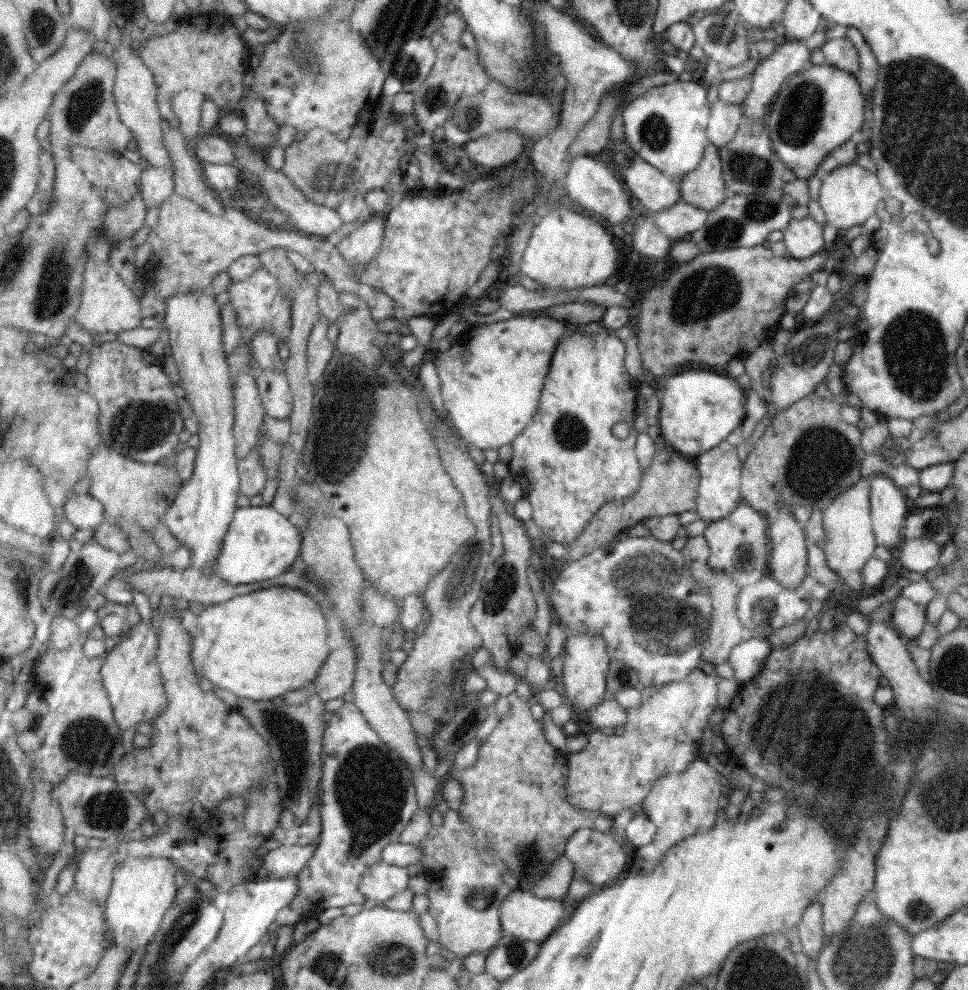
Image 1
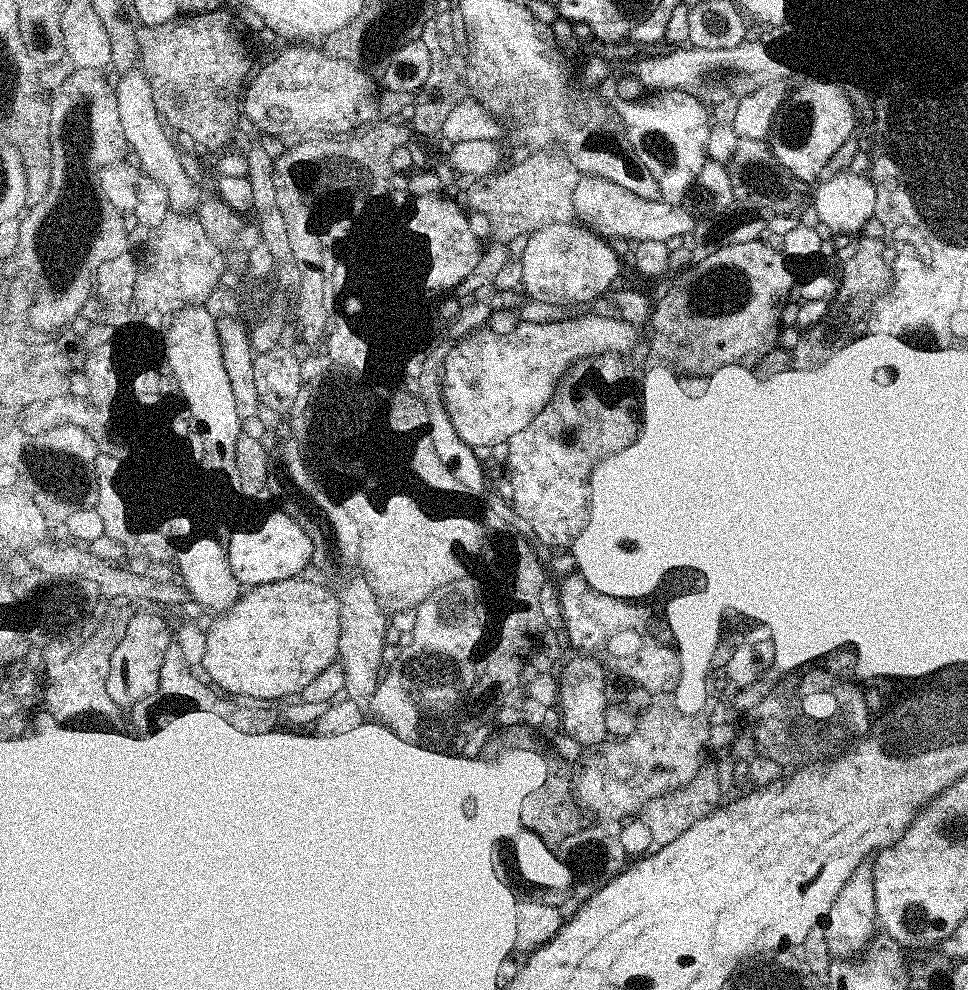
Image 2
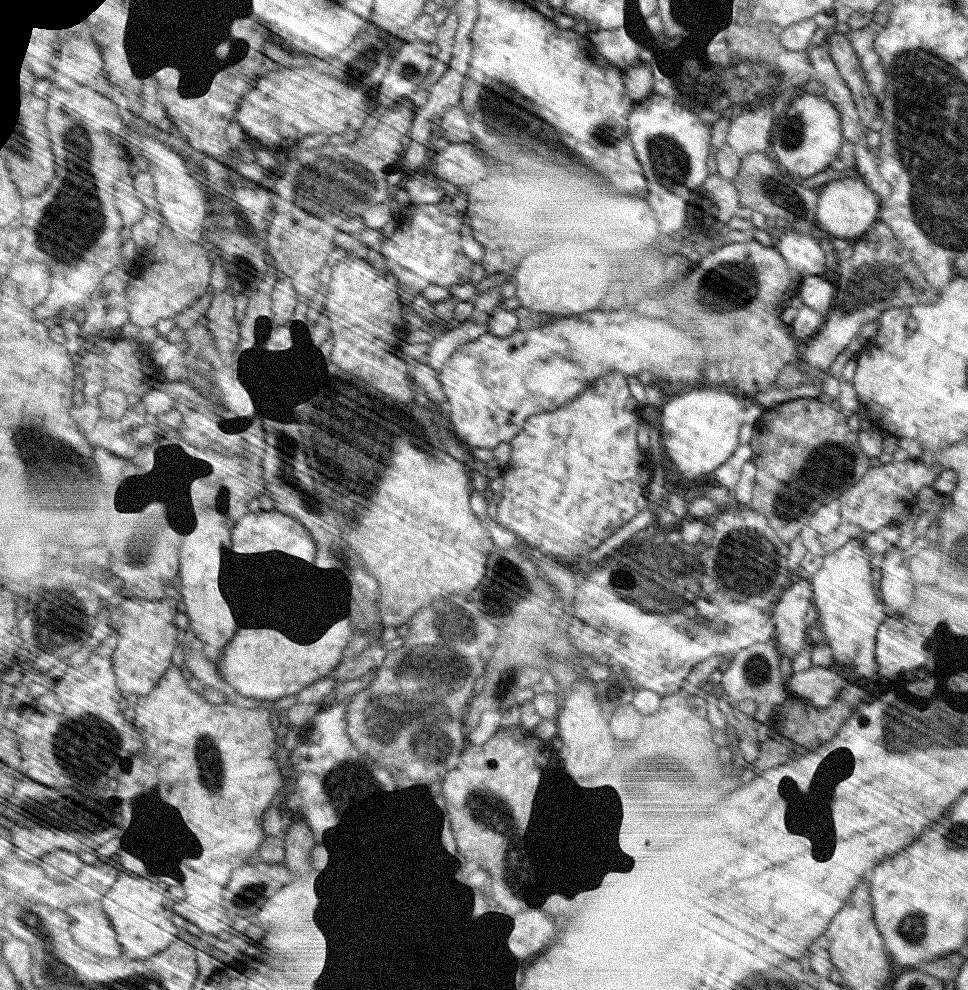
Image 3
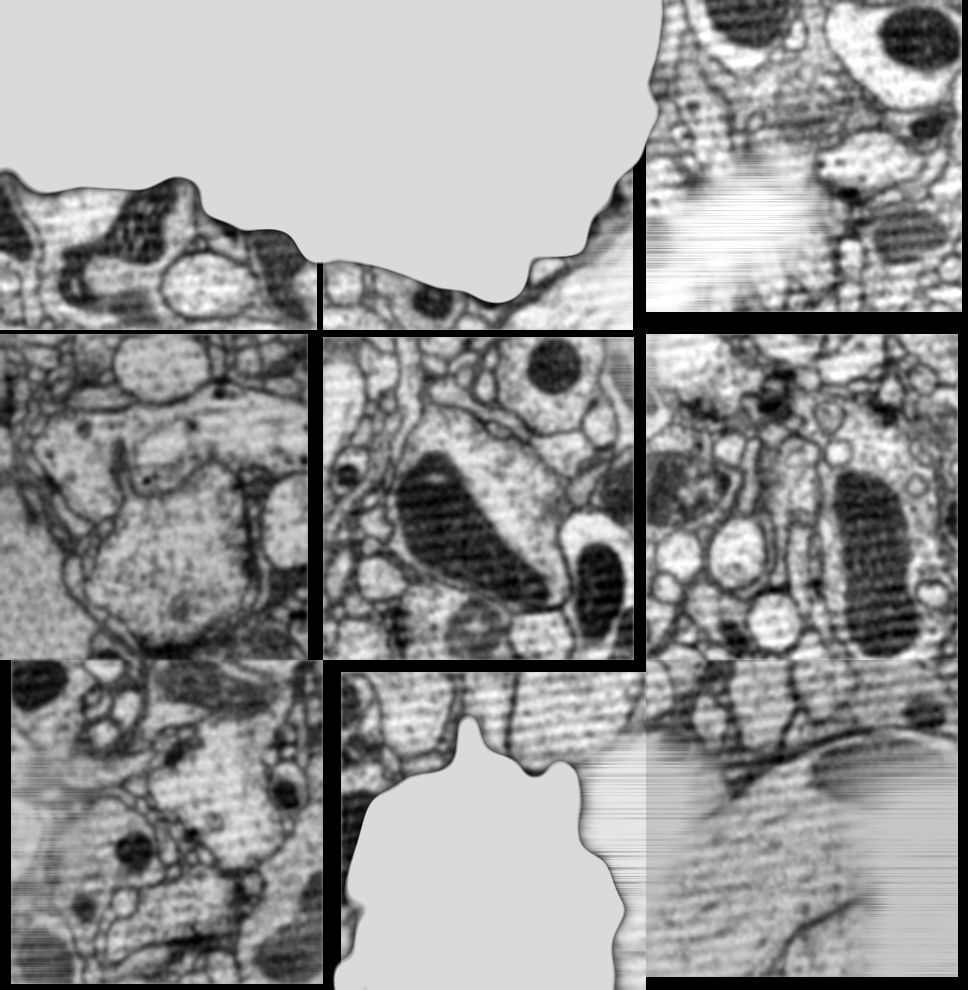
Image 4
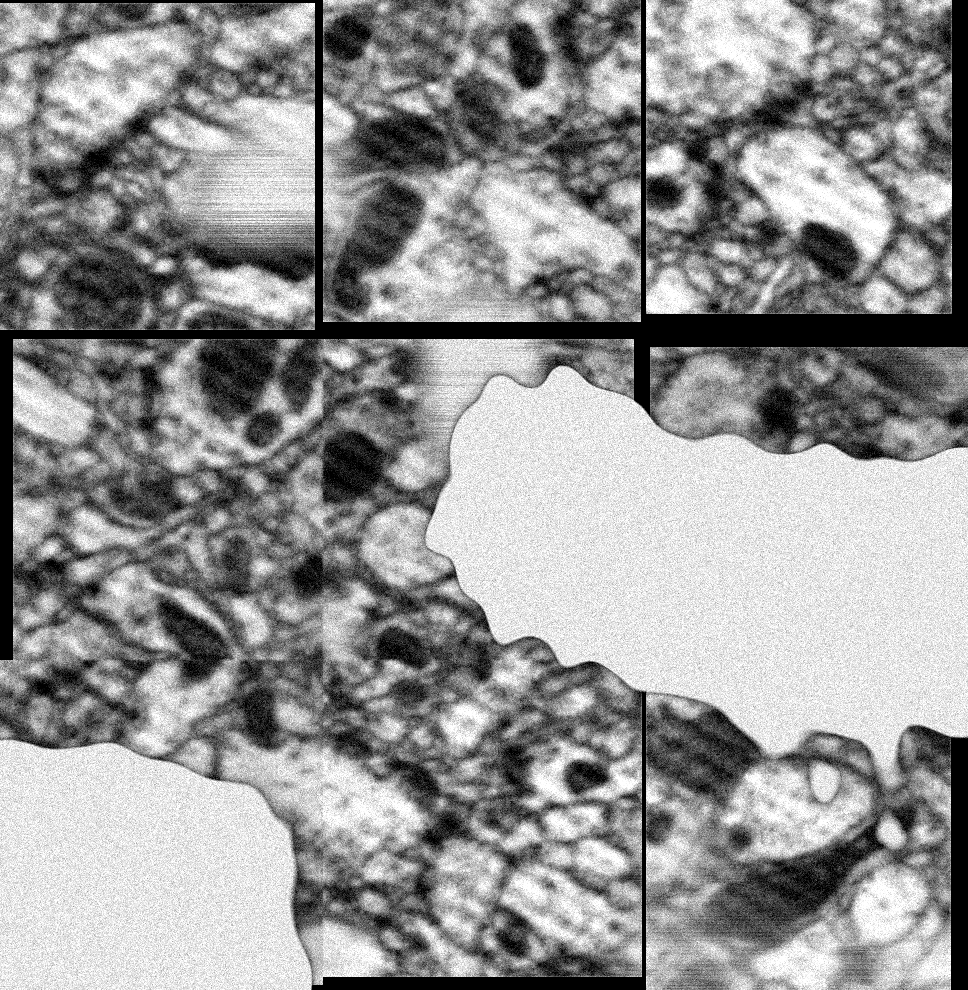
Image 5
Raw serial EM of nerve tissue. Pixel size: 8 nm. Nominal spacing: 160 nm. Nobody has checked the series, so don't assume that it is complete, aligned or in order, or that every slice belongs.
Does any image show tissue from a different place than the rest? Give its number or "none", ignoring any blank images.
5

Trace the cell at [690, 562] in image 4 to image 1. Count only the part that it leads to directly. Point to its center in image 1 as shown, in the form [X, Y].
[789, 56]

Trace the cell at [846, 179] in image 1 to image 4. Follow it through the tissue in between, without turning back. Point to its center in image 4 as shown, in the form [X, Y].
[773, 620]

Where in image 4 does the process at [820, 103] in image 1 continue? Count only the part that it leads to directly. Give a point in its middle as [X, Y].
[736, 552]

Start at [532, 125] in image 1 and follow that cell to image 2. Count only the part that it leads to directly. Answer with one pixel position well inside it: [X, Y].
[470, 121]

